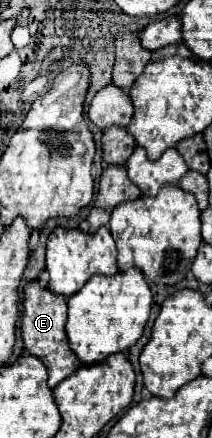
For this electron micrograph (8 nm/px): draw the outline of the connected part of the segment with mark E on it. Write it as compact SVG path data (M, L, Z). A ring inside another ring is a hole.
M37 279L29 281L23 291L23 315L21 315L21 335L25 341L25 349L31 355L37 355L45 361L49 371L49 387L55 387L59 381L69 377L81 361L71 353L65 337L65 321L67 321L67 299L51 293L47 287L41 287Z

